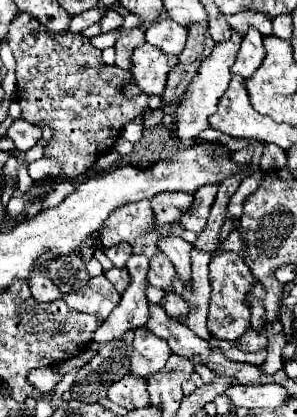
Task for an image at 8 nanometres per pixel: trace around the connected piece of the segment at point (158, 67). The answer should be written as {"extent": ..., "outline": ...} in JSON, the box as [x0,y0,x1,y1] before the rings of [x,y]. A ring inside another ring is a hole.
{"extent":[126,43,178,95],"outline":[[[144,43],[132,53],[134,85],[126,85],[126,95],[162,95],[168,71],[178,63],[178,55],[160,53],[154,45]]]}

